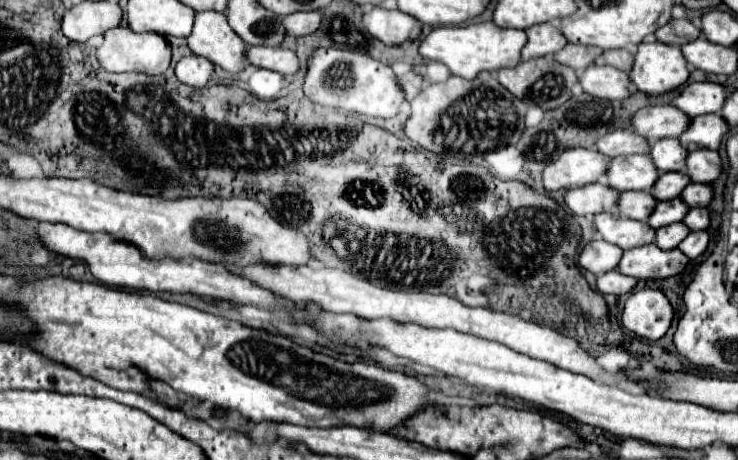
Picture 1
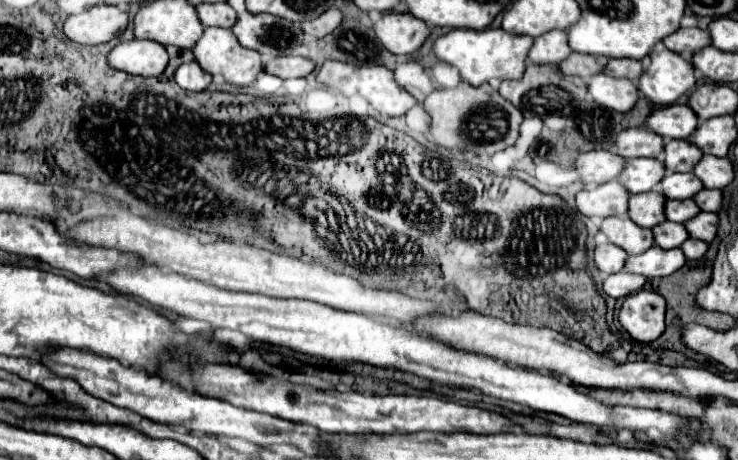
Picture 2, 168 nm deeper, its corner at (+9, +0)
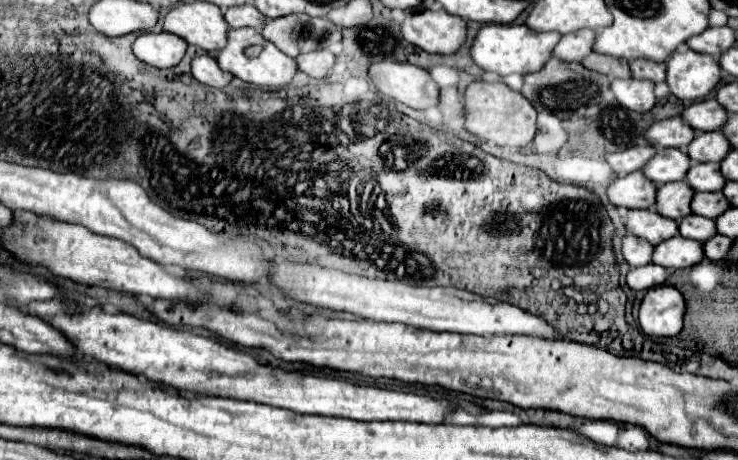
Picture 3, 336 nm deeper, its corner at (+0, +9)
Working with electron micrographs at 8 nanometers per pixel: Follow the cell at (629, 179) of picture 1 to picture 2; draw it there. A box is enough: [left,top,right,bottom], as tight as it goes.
[618,159,666,193]

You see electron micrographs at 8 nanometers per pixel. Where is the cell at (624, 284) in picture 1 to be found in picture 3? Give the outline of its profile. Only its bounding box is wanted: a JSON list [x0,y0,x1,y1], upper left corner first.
[627,264,667,290]

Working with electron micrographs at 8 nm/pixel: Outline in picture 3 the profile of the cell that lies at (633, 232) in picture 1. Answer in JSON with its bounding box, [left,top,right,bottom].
[625,210,677,246]

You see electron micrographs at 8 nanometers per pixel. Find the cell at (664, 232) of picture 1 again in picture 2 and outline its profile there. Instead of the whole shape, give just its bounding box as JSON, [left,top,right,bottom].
[652,221,690,249]

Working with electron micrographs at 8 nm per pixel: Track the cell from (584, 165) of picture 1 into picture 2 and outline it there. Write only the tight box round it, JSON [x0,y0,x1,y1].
[576,151,624,191]

